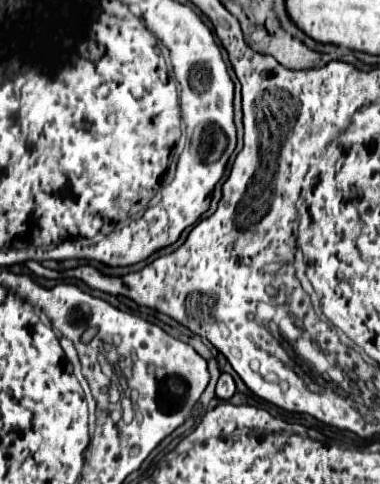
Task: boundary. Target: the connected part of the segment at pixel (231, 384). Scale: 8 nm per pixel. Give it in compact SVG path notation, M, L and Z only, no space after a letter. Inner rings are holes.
M221 373L219 381L217 381L215 395L219 399L223 399L223 401L229 401L233 397L233 393L235 393L235 381L233 381L233 377L229 373Z

